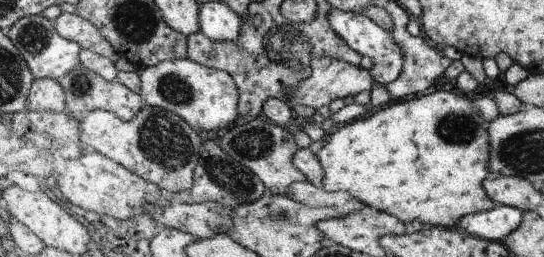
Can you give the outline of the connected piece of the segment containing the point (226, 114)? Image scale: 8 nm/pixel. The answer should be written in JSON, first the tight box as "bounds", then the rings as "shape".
{"bounds":[136,58,239,132],"shape":[[[186,58],[162,61],[153,67],[140,68],[136,73],[140,75],[141,80],[141,89],[138,93],[145,96],[148,105],[177,114],[198,132],[223,129],[238,118],[239,90],[232,76],[226,71],[207,67]]]}

